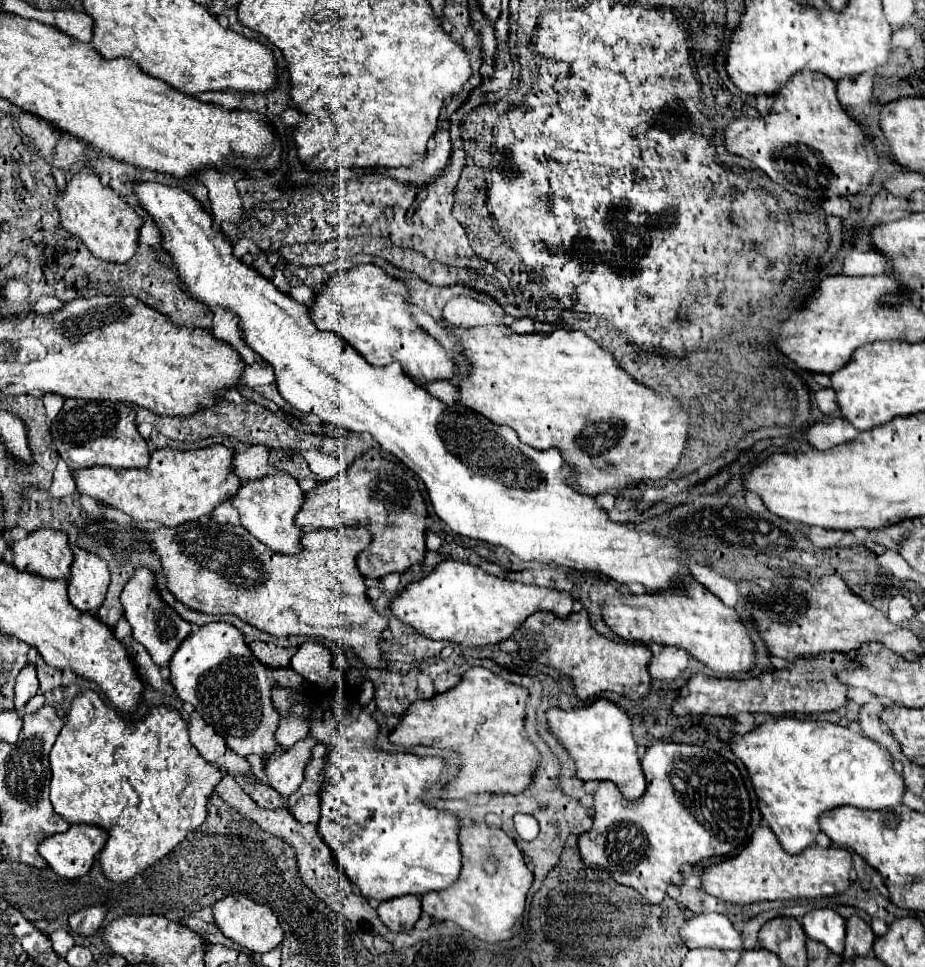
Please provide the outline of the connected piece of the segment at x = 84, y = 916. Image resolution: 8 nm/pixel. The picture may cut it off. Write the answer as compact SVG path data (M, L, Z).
M90 906L80 910L78 914L70 916L70 930L76 932L82 938L88 938L92 934L96 934L102 926L102 920L106 916L106 908L104 906Z

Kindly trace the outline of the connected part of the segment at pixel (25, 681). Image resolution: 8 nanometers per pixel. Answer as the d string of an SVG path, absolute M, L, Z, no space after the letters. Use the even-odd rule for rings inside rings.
M28 664L24 670L20 670L18 678L16 678L16 698L14 698L14 704L16 704L16 710L22 712L26 702L38 694L38 678L36 678L36 668L34 664Z

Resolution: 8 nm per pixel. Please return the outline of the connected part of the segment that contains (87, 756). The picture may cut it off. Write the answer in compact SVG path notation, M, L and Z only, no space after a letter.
M82 690L76 694L76 698L72 700L72 706L70 706L70 712L66 714L66 724L62 726L60 734L58 734L58 740L54 742L52 746L52 752L50 752L50 766L52 766L52 782L50 782L50 800L52 800L52 806L56 810L56 814L60 814L66 822L74 824L77 822L90 822L90 824L96 824L96 826L102 826L104 830L108 830L110 838L106 842L106 848L100 856L100 862L102 862L102 870L104 874L112 880L112 882L126 882L128 878L132 878L134 874L140 874L142 870L146 870L150 864L158 862L162 856L166 856L166 852L170 852L176 844L180 844L188 832L192 832L194 828L198 828L204 818L206 818L206 802L208 802L208 796L212 794L212 790L216 788L216 784L222 780L222 774L218 768L214 768L210 762L206 762L200 752L190 744L190 738L188 738L188 724L184 722L184 718L180 716L180 712L174 708L174 706L152 706L150 712L142 718L142 720L132 720L132 718L126 718L122 714L118 714L116 710L112 710L110 706L104 704L104 700L94 692L94 690Z

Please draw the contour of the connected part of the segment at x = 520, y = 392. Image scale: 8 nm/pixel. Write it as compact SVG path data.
M476 326L470 330L462 330L462 328L444 328L448 336L458 338L458 344L466 356L466 360L470 362L472 370L466 376L466 388L458 388L458 402L466 404L468 408L472 408L474 412L482 414L484 418L490 418L494 424L500 426L510 426L518 432L518 438L522 444L528 444L536 450L548 450L548 448L558 448L562 450L562 456L566 460L570 460L572 470L574 470L574 478L582 480L582 484L578 484L580 490L594 490L596 492L606 492L606 490L624 490L626 482L642 482L646 478L654 480L654 478L666 478L678 464L682 450L686 446L686 436L688 436L688 426L690 426L690 414L688 410L680 408L678 400L672 394L662 394L662 392L654 392L642 384L638 384L636 380L632 380L620 366L618 362L612 358L610 352L602 350L592 338L588 338L584 332L570 332L570 330L554 330L550 334L514 334L508 326Z

